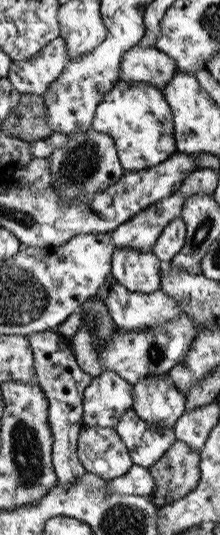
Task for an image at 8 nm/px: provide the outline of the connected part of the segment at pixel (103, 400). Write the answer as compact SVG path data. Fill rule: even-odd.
M103 369L98 376L91 377L83 396L83 425L100 428L115 428L122 421L123 415L134 407L133 384L116 371Z

